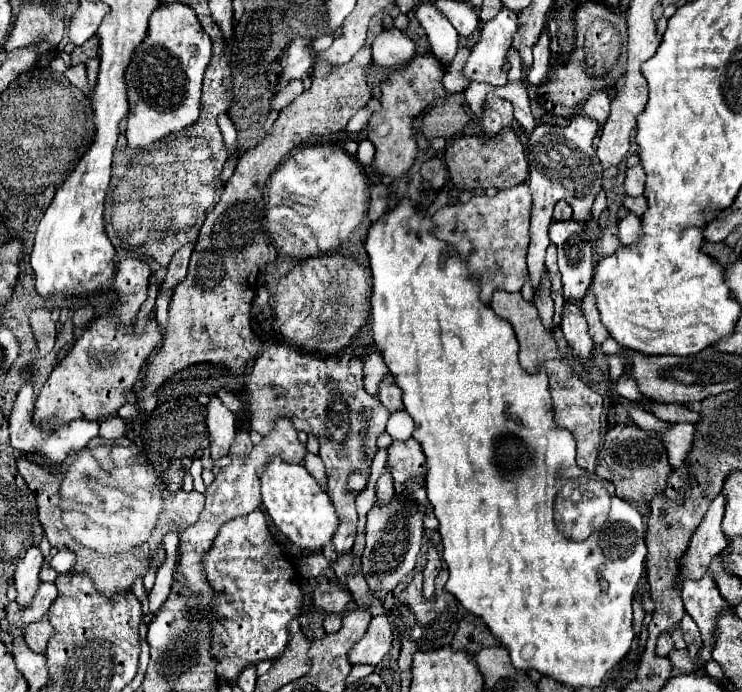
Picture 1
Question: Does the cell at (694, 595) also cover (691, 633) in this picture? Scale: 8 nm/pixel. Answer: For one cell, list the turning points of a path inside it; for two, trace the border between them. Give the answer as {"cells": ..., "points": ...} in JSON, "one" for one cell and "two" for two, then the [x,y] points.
{"cells":"two","points":[[686,611],[701,631],[704,644],[702,659],[706,663]]}

